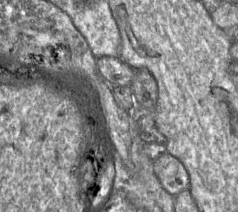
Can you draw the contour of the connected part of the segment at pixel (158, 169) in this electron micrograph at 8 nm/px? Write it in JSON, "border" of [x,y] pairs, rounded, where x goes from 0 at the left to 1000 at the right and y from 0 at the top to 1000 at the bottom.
{"border":[[[710,717],[643,755],[647,816],[685,887],[727,925],[798,887],[794,821],[769,769]]]}

